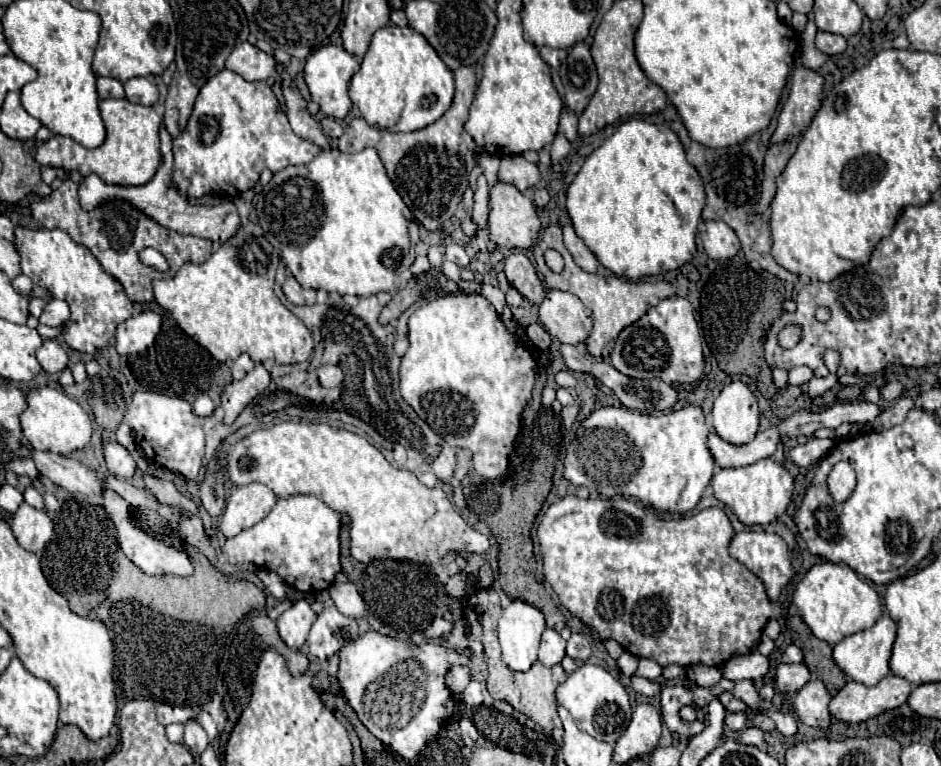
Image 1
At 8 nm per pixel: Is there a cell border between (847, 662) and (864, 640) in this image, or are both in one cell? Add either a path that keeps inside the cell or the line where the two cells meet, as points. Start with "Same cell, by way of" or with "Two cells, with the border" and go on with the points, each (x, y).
Same cell, by way of (861, 652)

